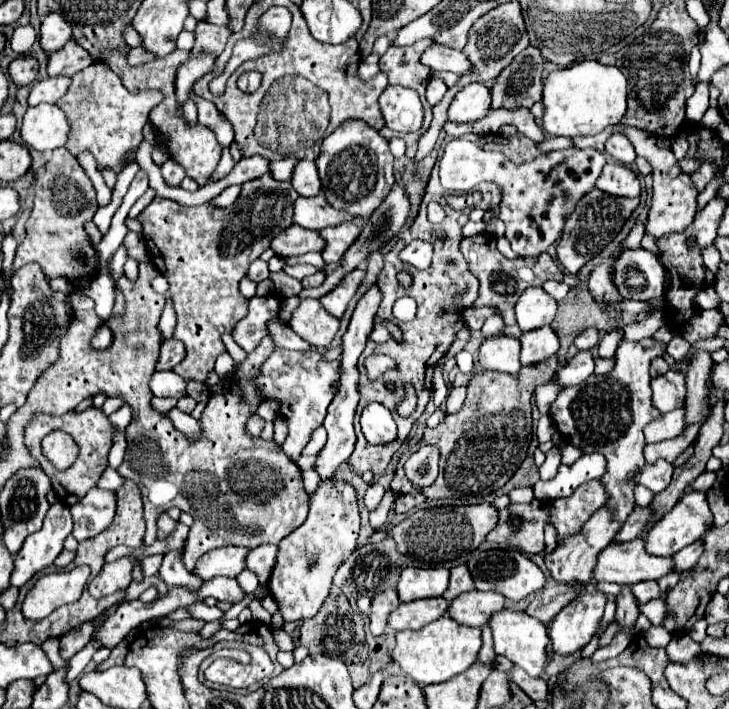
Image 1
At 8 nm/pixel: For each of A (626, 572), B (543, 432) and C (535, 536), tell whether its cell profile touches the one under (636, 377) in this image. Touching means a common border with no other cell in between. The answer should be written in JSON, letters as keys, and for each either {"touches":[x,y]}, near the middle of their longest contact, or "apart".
{"A":{"touches":[595,558]},"B":{"touches":[553,422]},"C":{"touches":[594,514]}}

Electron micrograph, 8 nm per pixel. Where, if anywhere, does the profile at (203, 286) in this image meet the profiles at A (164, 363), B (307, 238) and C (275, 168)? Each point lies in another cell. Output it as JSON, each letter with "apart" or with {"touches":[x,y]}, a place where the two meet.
{"A":{"touches":[185,350]},"B":{"touches":[278,233]},"C":{"touches":[277,180]}}

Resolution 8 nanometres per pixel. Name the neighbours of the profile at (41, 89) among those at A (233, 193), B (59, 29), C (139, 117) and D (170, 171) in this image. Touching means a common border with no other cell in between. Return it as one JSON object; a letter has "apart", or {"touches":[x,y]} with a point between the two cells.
{"A":"apart","B":"apart","C":{"touches":[66,90]},"D":"apart"}

